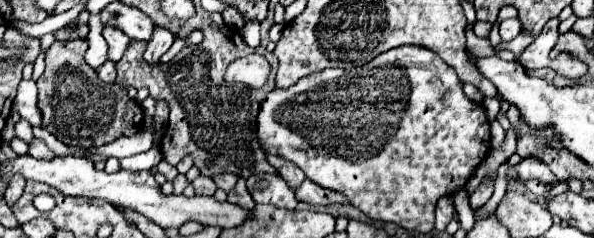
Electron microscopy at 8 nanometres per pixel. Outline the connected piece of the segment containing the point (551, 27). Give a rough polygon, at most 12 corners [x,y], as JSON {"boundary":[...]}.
{"boundary":[[550,19],[542,33],[520,57],[526,71],[552,67],[548,57],[556,45],[558,19]]}

